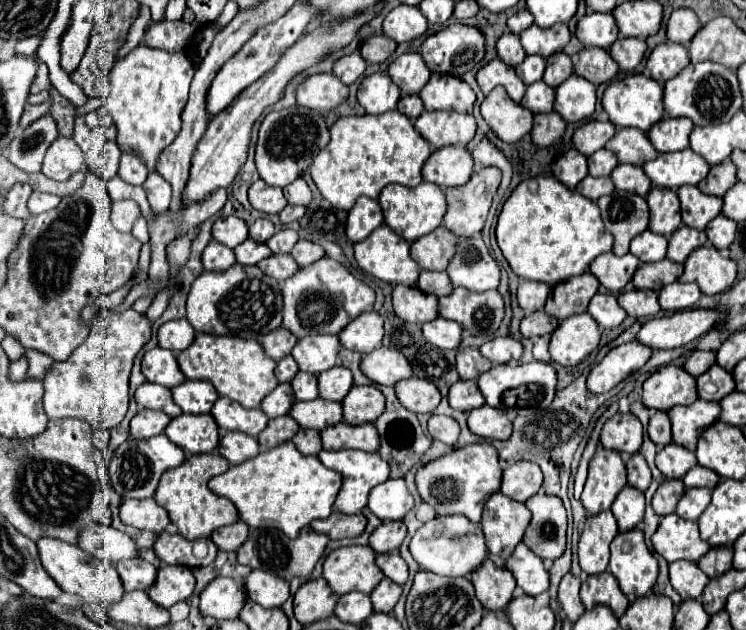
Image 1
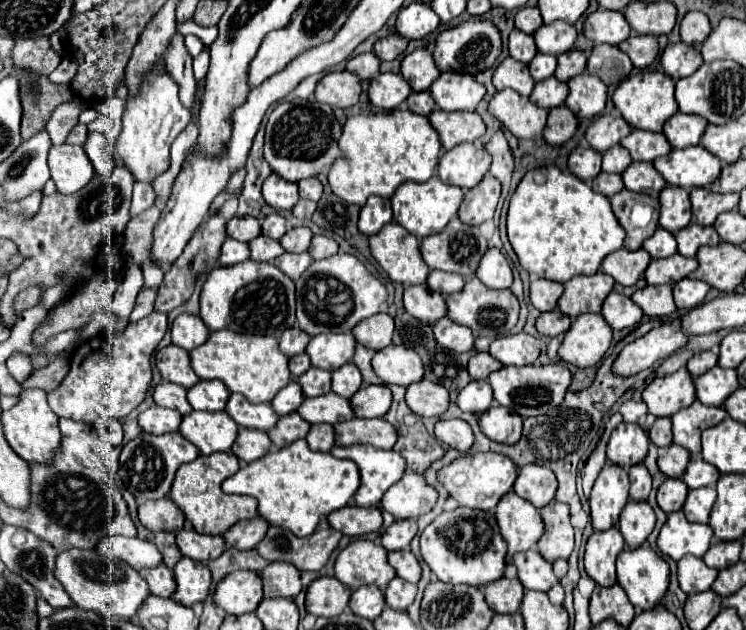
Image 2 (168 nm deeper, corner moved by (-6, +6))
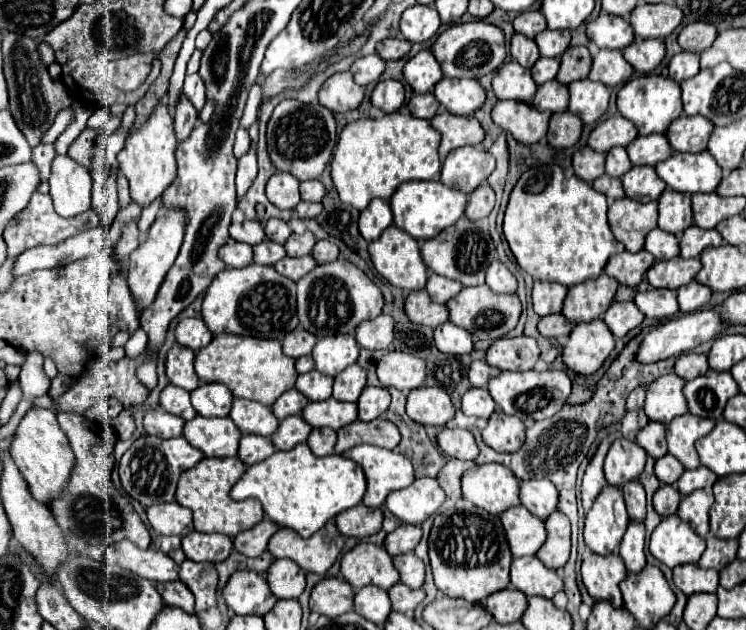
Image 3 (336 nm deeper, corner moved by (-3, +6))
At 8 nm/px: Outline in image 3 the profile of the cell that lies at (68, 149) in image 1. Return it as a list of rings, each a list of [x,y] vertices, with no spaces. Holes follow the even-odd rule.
[[[59,154],[53,158],[49,186],[55,212],[59,216],[77,216],[91,206],[93,184],[89,170],[67,154]]]

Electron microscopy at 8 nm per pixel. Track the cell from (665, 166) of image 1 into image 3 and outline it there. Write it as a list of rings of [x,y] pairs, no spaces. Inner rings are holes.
[[[673,152],[671,158],[655,166],[659,178],[679,192],[715,192],[721,182],[721,170],[709,152]]]

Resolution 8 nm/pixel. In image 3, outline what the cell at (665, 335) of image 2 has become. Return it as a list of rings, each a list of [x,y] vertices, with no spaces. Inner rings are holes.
[[[697,310],[697,312],[691,312],[691,314],[683,314],[683,316],[677,316],[673,320],[667,320],[663,324],[659,324],[657,328],[653,328],[643,338],[637,358],[643,364],[653,364],[653,362],[659,362],[659,360],[665,360],[665,358],[671,358],[671,356],[679,356],[679,354],[689,352],[689,350],[697,348],[699,344],[711,340],[721,330],[725,330],[725,326],[723,326],[719,314],[713,312],[713,310]]]

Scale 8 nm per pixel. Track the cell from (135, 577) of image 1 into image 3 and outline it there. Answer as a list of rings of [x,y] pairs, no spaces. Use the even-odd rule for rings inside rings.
[[[155,582],[155,588],[161,592],[161,598],[167,606],[179,606],[191,614],[195,612],[193,594],[183,582]]]

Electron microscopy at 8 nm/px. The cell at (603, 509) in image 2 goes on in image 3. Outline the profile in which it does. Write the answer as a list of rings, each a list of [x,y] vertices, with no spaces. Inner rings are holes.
[[[605,486],[585,516],[587,548],[597,554],[615,552],[619,548],[627,524],[629,514],[625,510],[623,490],[615,490],[615,486]]]

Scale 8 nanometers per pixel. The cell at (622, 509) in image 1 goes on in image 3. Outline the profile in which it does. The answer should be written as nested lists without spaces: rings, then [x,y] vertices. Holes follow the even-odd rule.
[[[629,522],[623,540],[619,544],[619,554],[625,560],[627,570],[639,572],[645,566],[645,524],[643,522]]]

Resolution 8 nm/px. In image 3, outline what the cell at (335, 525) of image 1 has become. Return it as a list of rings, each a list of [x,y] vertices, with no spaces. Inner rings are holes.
[[[363,504],[345,510],[343,514],[339,514],[339,518],[335,518],[337,528],[345,536],[355,536],[355,538],[365,538],[379,532],[381,522],[383,522],[383,512],[379,508],[367,508]]]

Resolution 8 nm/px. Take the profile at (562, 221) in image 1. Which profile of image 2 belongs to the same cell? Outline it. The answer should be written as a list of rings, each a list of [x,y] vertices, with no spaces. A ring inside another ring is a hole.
[[[546,166],[526,172],[526,176],[520,180],[508,208],[508,240],[524,270],[528,270],[532,276],[564,284],[578,274],[596,274],[602,260],[610,252],[624,246],[624,232],[610,208],[610,200],[604,194],[594,192],[572,172]]]

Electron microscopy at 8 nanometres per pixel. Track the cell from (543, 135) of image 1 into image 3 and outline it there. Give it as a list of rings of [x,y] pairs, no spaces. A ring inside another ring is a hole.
[[[569,110],[557,112],[551,116],[547,140],[553,148],[569,148],[579,140],[581,126],[583,126],[583,122],[579,120],[579,116],[571,114]]]

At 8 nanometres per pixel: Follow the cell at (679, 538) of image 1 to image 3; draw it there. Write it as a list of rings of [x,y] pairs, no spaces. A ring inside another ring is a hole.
[[[669,516],[653,530],[649,550],[657,560],[675,568],[677,564],[697,562],[705,550],[705,540],[699,538],[699,534],[695,534],[679,516]]]

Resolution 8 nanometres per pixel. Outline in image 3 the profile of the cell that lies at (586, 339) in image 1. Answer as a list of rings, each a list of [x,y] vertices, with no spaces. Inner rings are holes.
[[[603,320],[575,324],[563,346],[563,364],[577,374],[595,374],[615,348],[615,338]]]

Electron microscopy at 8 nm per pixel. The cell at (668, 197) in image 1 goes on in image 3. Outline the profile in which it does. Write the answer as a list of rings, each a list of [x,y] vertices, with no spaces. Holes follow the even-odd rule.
[[[667,188],[659,198],[659,228],[679,236],[691,224],[691,196]]]

